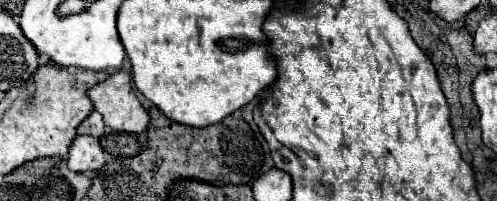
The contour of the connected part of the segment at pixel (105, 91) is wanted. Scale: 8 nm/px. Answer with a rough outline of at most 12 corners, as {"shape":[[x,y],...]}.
{"shape":[[128,71],[88,89],[114,131],[142,133],[148,113]]}

